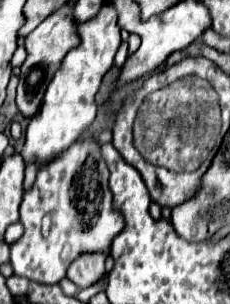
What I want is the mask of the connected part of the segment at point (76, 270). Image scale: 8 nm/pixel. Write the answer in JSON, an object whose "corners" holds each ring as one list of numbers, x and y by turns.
{"corners":[[103,252,79,254,75,258,75,262,71,262,71,266,67,270,67,278,71,282,75,282,79,288,91,286,103,274,105,274,105,254]]}

